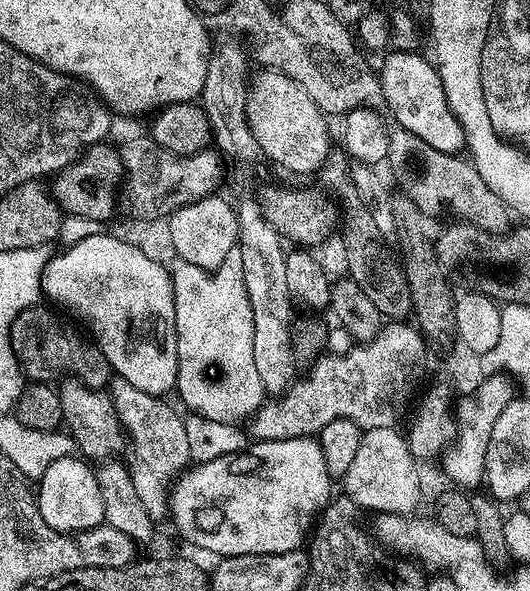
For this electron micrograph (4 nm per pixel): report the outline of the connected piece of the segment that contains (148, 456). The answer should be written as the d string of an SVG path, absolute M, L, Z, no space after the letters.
M114 378L107 394L113 400L131 451L133 447L133 460L127 463L127 470L131 481L135 481L135 493L139 493L139 501L143 501L143 509L147 509L150 517L161 521L169 515L169 492L173 484L191 463L185 420L180 414L177 416L176 406L173 408L165 404L164 398L143 393L122 379Z

